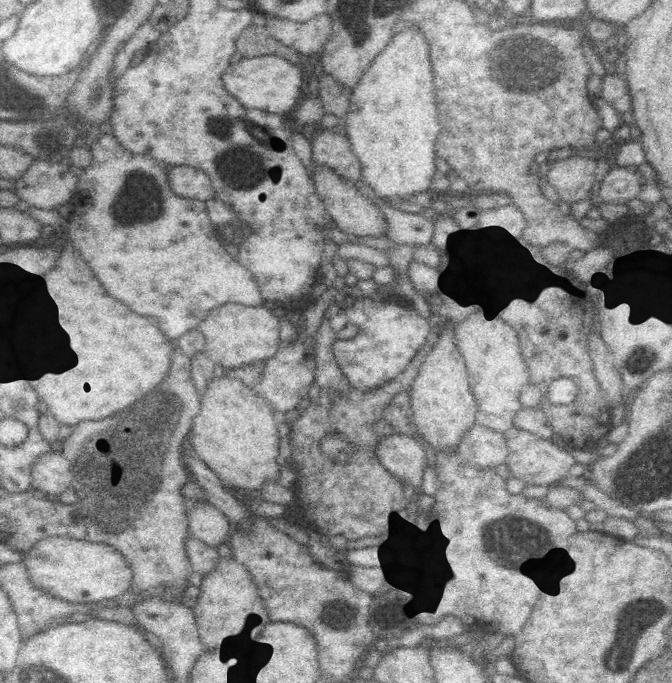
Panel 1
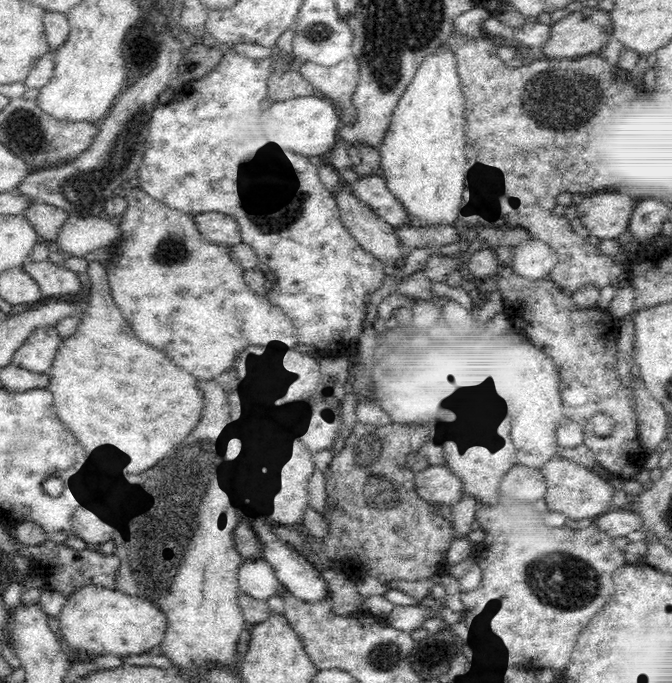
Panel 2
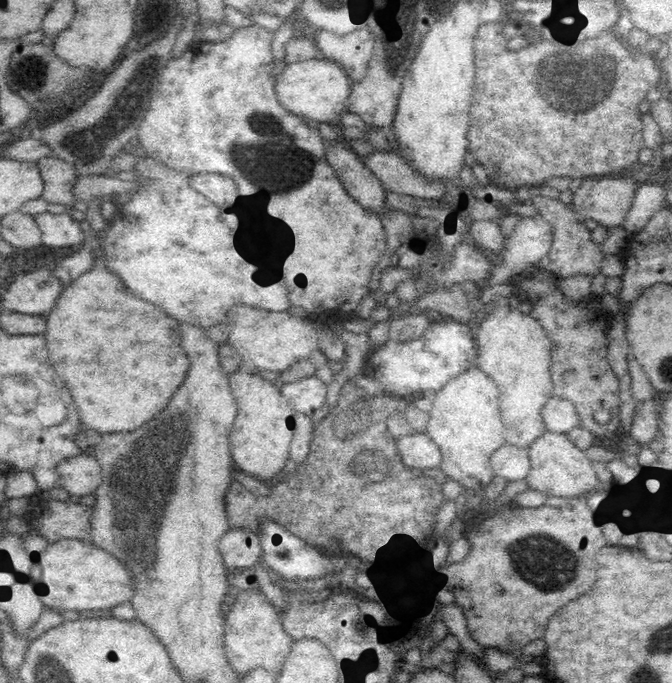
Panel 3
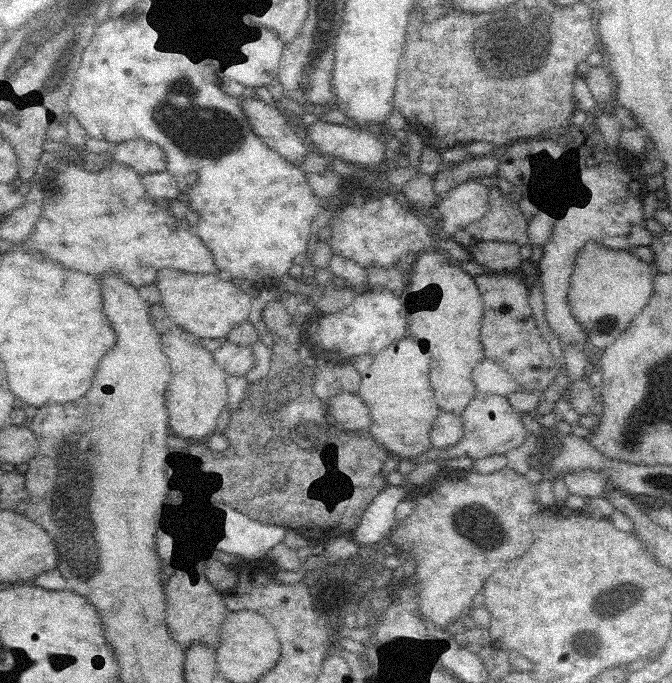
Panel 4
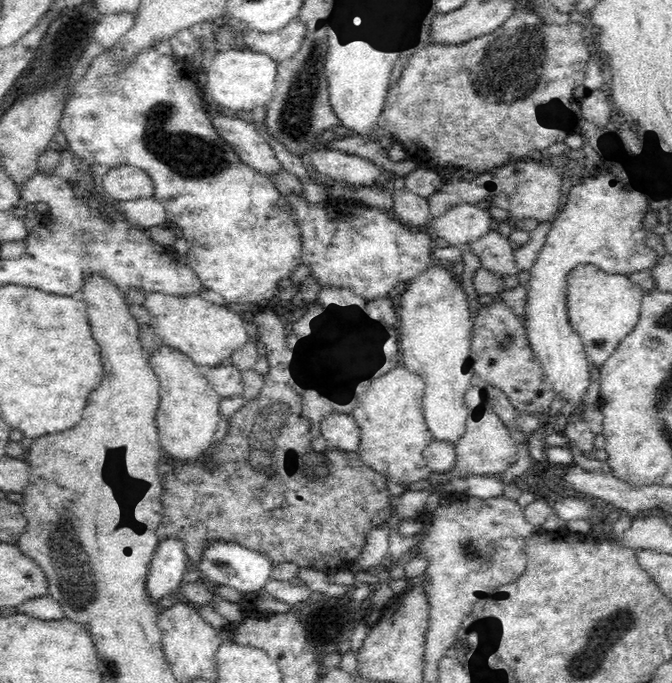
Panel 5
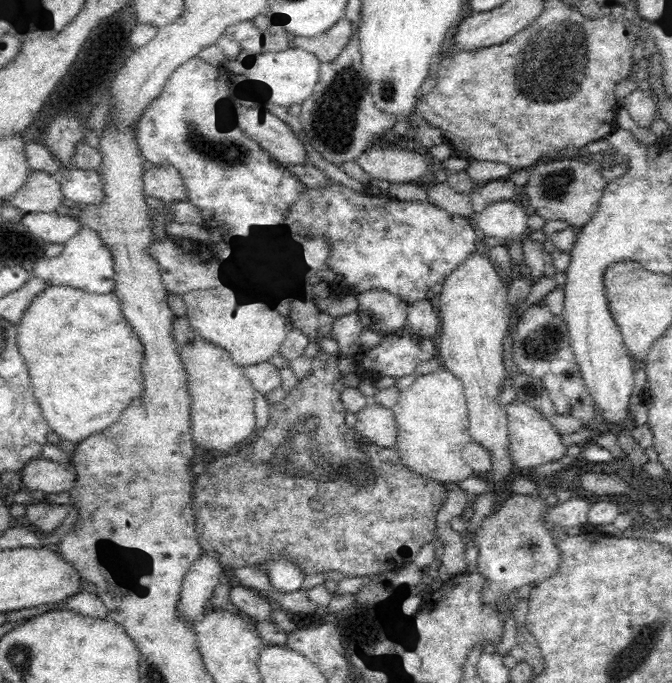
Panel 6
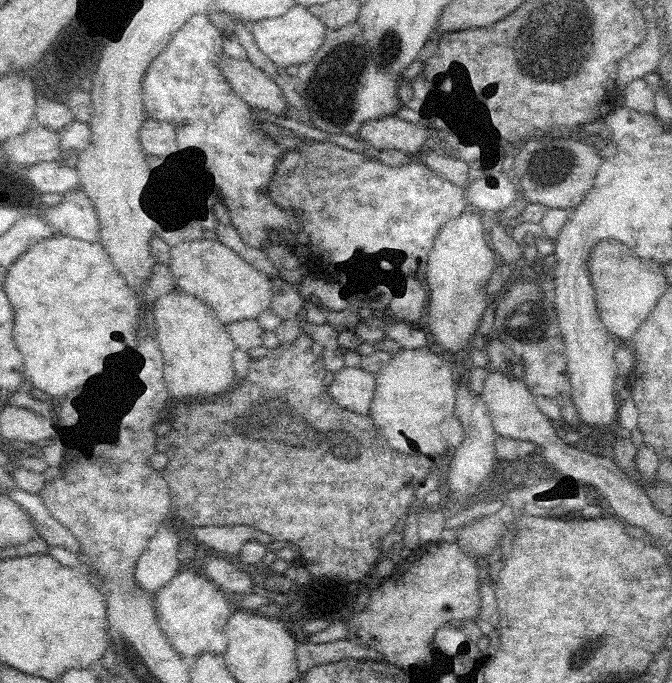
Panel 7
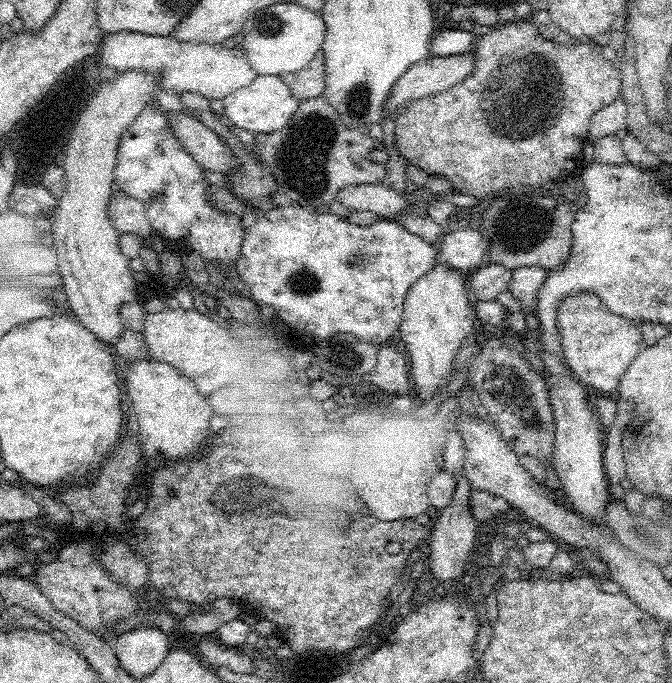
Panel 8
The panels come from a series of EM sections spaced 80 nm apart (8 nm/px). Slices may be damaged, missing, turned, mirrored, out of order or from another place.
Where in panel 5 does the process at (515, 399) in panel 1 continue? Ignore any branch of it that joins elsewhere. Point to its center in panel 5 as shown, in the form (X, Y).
(436, 326)

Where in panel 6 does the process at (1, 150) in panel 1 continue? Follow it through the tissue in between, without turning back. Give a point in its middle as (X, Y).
(42, 193)

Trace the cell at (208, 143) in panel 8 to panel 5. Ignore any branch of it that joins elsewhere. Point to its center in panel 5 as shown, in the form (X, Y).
(246, 140)

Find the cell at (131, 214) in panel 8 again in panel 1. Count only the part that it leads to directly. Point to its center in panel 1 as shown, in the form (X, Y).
(191, 183)

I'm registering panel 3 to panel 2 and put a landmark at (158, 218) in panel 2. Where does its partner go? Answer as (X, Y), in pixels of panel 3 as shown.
(161, 175)

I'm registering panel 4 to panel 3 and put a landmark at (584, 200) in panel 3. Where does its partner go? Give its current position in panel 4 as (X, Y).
(516, 163)

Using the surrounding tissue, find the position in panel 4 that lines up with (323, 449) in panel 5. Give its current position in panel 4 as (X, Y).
(328, 424)

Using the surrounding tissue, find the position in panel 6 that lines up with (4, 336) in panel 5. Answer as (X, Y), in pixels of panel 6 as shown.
(44, 336)

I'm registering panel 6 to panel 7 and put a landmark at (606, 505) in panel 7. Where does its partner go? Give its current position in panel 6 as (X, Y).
(632, 522)

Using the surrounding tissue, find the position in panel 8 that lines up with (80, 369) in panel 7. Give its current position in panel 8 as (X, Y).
(62, 446)

